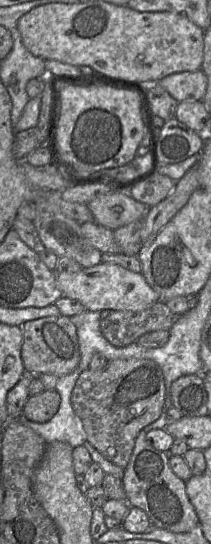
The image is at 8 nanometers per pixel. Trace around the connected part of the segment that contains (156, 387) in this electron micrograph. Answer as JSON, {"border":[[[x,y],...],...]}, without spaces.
{"border":[[[138,358],[114,359],[103,370],[84,370],[71,394],[73,410],[82,423],[87,441],[123,469],[130,461],[139,432],[160,417],[164,401],[161,368],[152,360]]]}

